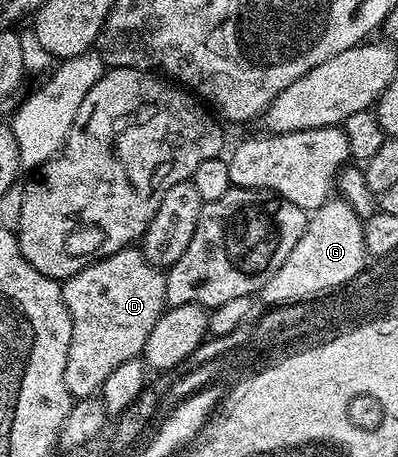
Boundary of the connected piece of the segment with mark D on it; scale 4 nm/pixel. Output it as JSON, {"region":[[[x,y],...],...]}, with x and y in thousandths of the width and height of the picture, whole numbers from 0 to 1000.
{"region":[[[324,538],[296,547],[286,556],[276,556],[261,569],[241,569],[226,582],[216,582],[206,591],[196,591],[196,600],[171,606],[158,615],[151,632],[151,652],[161,667],[171,674],[171,696],[176,702],[176,742],[171,748],[171,790],[166,792],[166,845],[171,847],[171,864],[181,871],[204,867],[239,867],[259,851],[266,827],[276,827],[276,818],[286,818],[286,810],[296,810],[296,801],[307,801],[307,792],[327,792],[344,786],[359,772],[367,757],[367,740],[377,740],[377,722],[387,722],[387,705],[397,705],[397,696],[417,678],[417,617],[412,615],[415,597],[382,580],[372,567],[362,562],[359,549],[349,540]]]}

